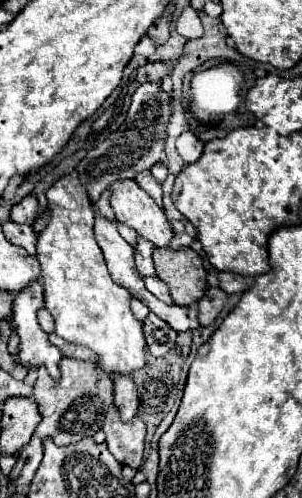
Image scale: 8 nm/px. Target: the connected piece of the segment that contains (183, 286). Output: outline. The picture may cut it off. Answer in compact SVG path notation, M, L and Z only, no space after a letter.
M155 248L153 262L157 276L167 282L175 304L191 306L205 294L207 272L203 268L203 258L191 248Z

